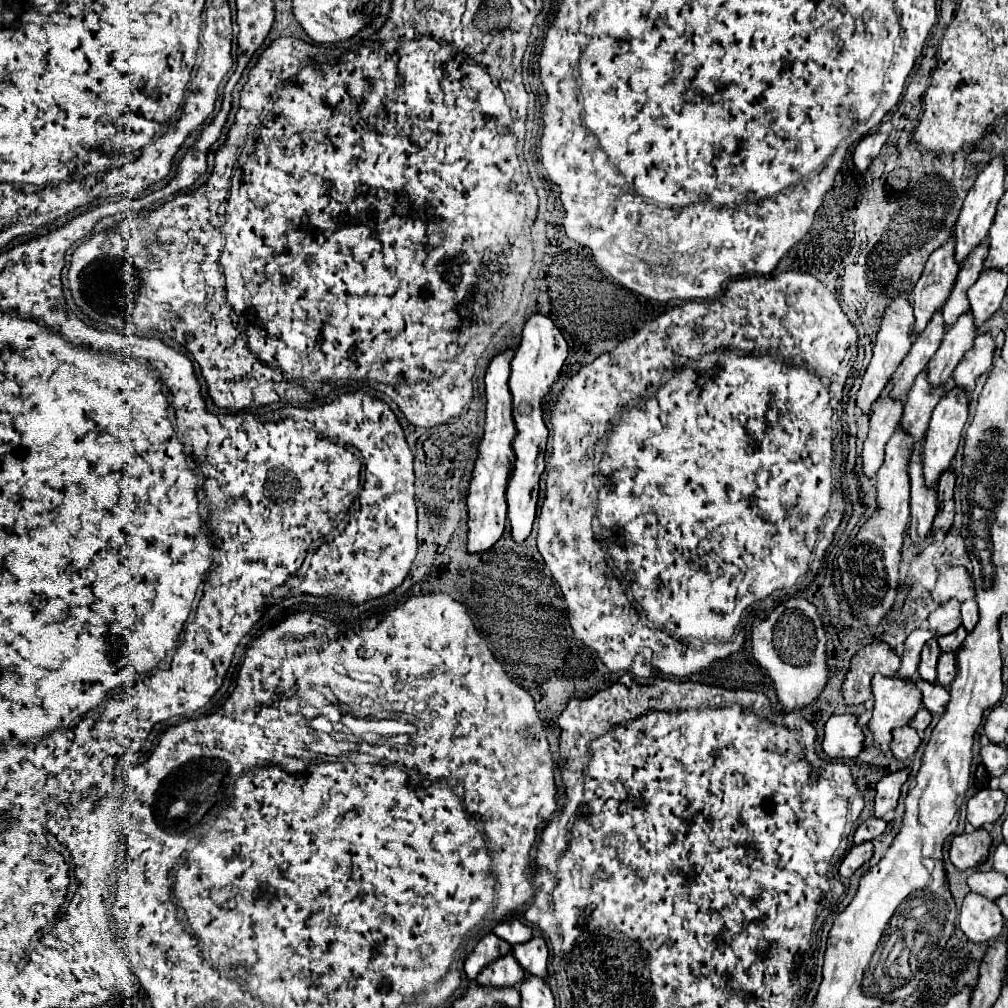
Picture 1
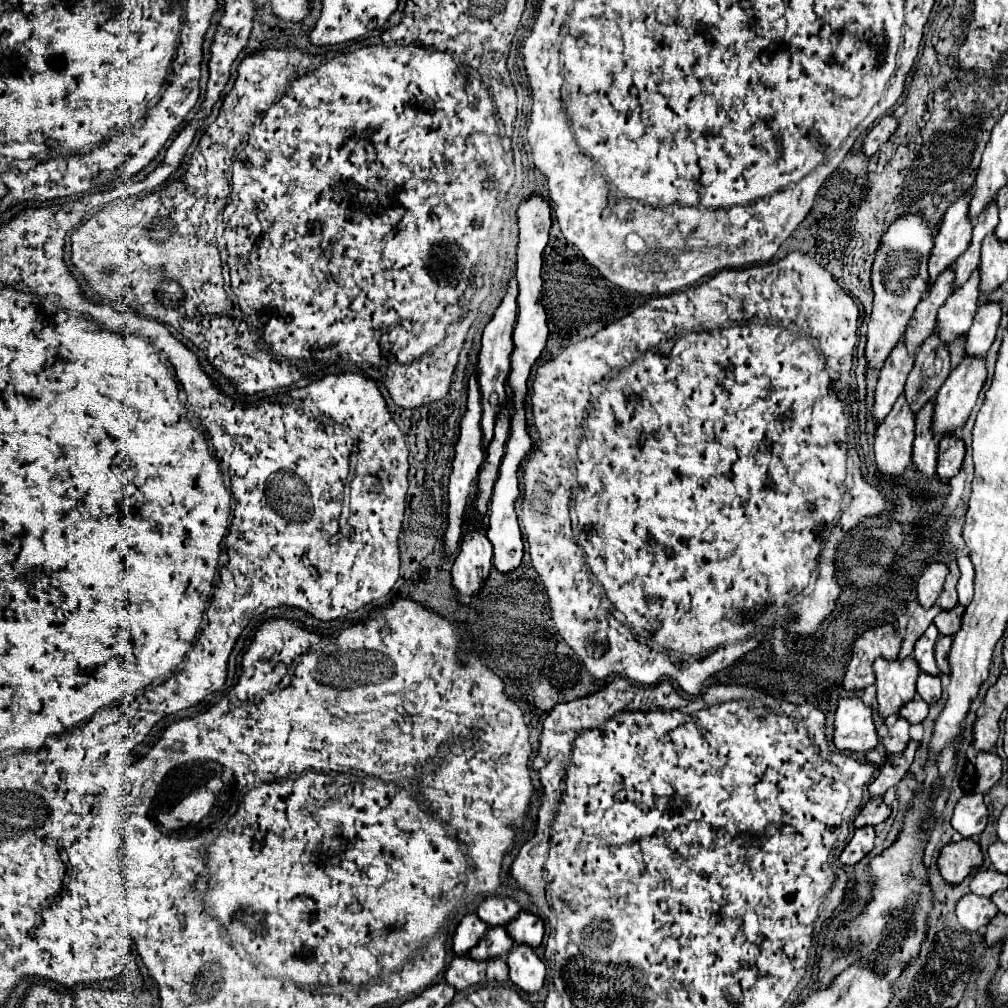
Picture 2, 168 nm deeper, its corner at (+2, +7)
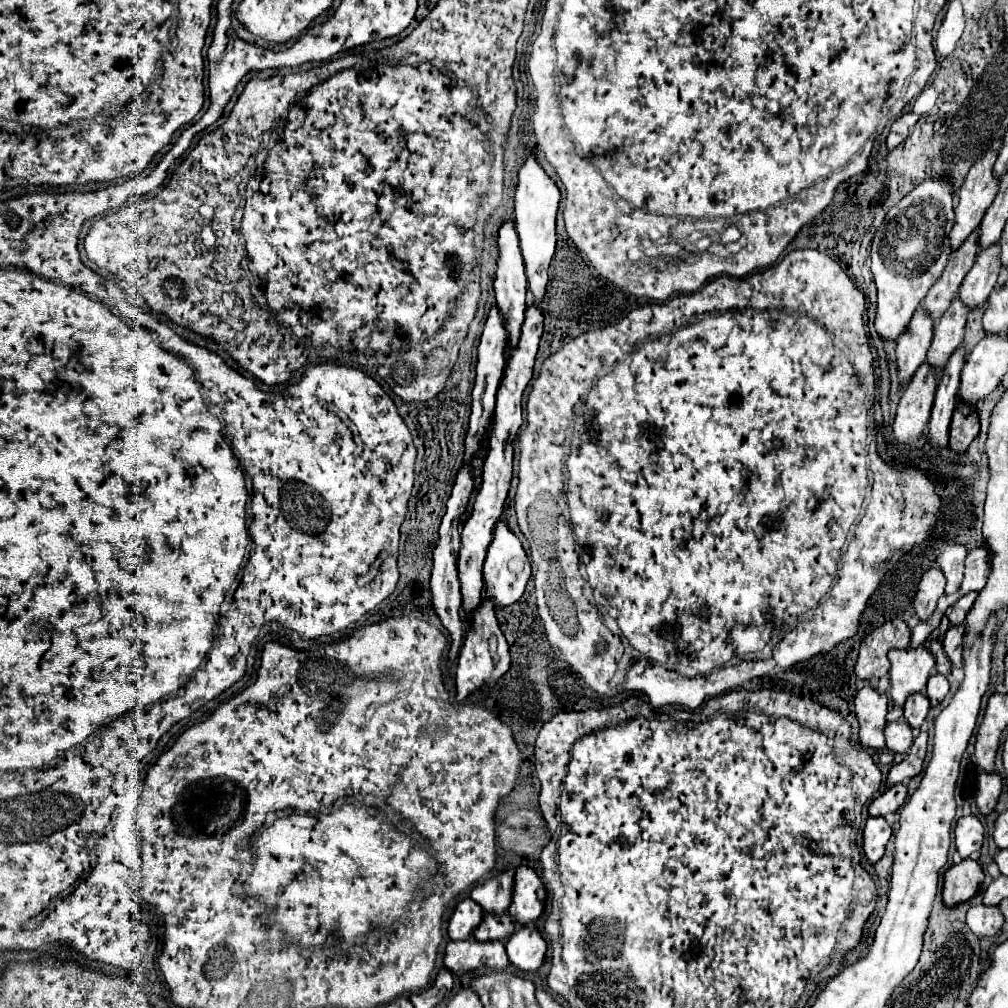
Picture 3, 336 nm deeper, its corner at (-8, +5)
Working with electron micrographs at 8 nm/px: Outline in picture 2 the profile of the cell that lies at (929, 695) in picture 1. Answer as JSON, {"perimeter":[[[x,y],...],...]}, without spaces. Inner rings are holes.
{"perimeter":[[[920,672],[920,678],[918,678],[918,694],[922,696],[924,702],[936,704],[940,700],[940,696],[942,696],[940,678],[938,676],[930,676],[926,672]]]}

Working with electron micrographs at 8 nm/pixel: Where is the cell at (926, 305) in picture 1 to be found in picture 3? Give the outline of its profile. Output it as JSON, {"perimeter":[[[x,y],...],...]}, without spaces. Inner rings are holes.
{"perimeter":[[[1000,144],[992,146],[992,150],[988,150],[988,154],[972,166],[962,188],[958,190],[956,222],[950,232],[952,250],[958,250],[964,244],[964,240],[980,228],[980,222],[996,196],[998,182],[996,178],[992,178],[992,168],[996,162],[998,148]]]}

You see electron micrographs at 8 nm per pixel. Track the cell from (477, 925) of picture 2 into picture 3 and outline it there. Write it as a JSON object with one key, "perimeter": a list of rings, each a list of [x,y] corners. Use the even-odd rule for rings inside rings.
{"perimeter":[[[466,898],[456,906],[450,918],[448,936],[452,940],[468,940],[482,920],[484,920],[484,910],[474,900]]]}

